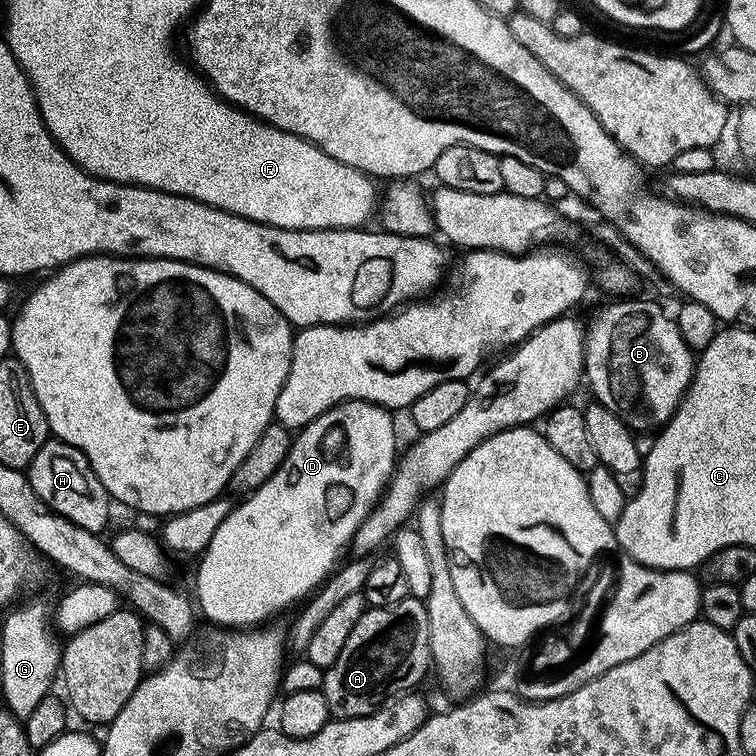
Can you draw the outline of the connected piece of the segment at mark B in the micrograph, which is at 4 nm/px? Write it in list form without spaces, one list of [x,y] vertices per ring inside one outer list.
[[[620,298],[609,308],[604,308],[592,321],[587,321],[586,335],[584,338],[584,376],[586,384],[592,387],[595,403],[609,408],[616,416],[625,421],[628,427],[637,433],[659,430],[667,424],[671,416],[676,413],[676,407],[682,402],[682,398],[687,394],[689,386],[692,384],[692,373],[694,371],[694,352],[686,346],[682,334],[678,330],[675,319],[671,315],[664,313],[664,308],[660,304],[655,304],[652,300],[634,300],[635,298]]]

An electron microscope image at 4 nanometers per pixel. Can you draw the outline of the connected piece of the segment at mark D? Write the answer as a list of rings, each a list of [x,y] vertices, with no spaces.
[[[347,400],[314,418],[306,427],[299,429],[295,433],[290,454],[286,454],[286,462],[278,466],[278,470],[273,474],[266,483],[254,493],[245,495],[241,504],[237,503],[233,507],[232,513],[225,518],[222,526],[214,530],[214,538],[210,538],[208,547],[204,549],[199,557],[200,569],[196,572],[196,596],[195,603],[199,611],[204,611],[204,616],[208,620],[213,620],[216,626],[224,630],[247,630],[253,626],[263,625],[271,616],[276,616],[279,612],[287,610],[291,604],[299,605],[307,601],[310,596],[332,573],[336,572],[338,565],[341,563],[340,551],[347,549],[351,545],[354,534],[358,526],[372,513],[372,508],[376,505],[377,500],[384,494],[384,489],[389,480],[392,479],[393,471],[398,463],[398,451],[396,452],[396,424],[392,421],[393,413],[389,409],[371,404],[365,400]]]

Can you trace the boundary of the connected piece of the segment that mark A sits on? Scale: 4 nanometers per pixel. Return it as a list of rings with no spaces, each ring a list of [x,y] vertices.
[[[408,595],[387,608],[365,607],[362,618],[358,618],[358,622],[354,622],[354,630],[350,630],[350,638],[346,638],[346,646],[342,646],[342,654],[338,654],[338,662],[324,669],[322,691],[329,717],[333,720],[345,720],[374,714],[383,704],[393,699],[398,690],[404,694],[411,693],[415,689],[412,687],[430,672],[431,664],[430,623],[425,601],[415,600]]]

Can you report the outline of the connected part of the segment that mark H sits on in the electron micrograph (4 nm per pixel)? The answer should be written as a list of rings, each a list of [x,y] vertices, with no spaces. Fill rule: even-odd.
[[[49,438],[29,462],[26,475],[30,486],[34,486],[34,494],[38,494],[46,506],[62,514],[62,518],[70,518],[70,522],[82,526],[82,530],[103,533],[108,524],[110,497],[82,450],[70,446],[65,440]]]

